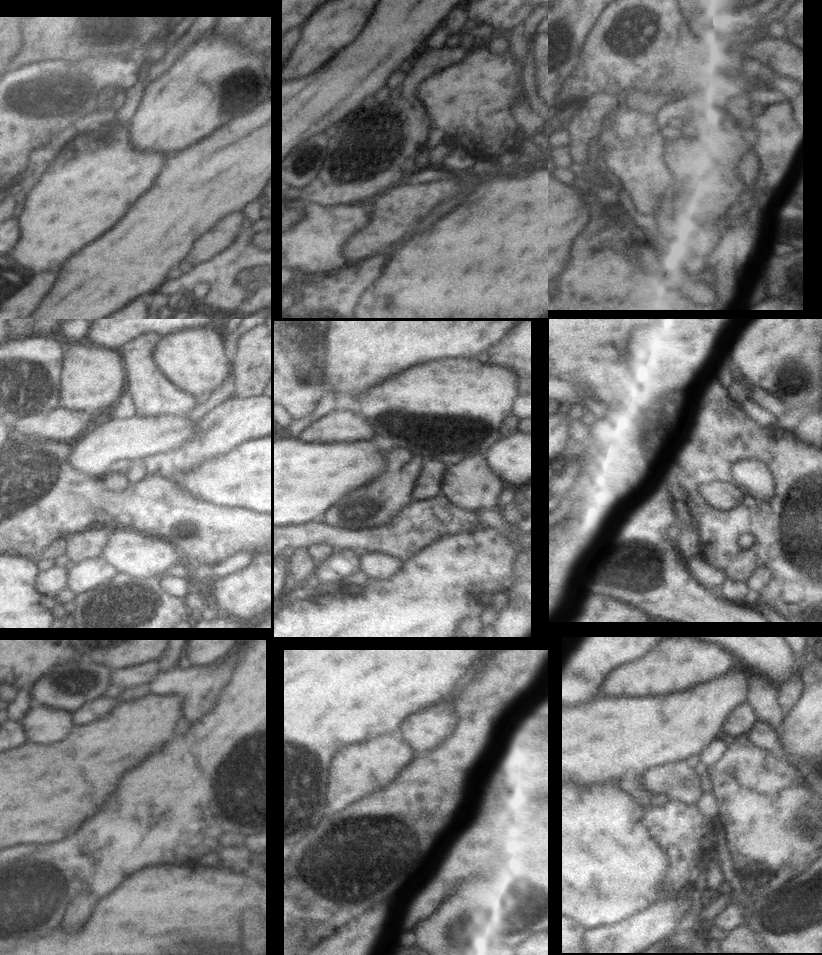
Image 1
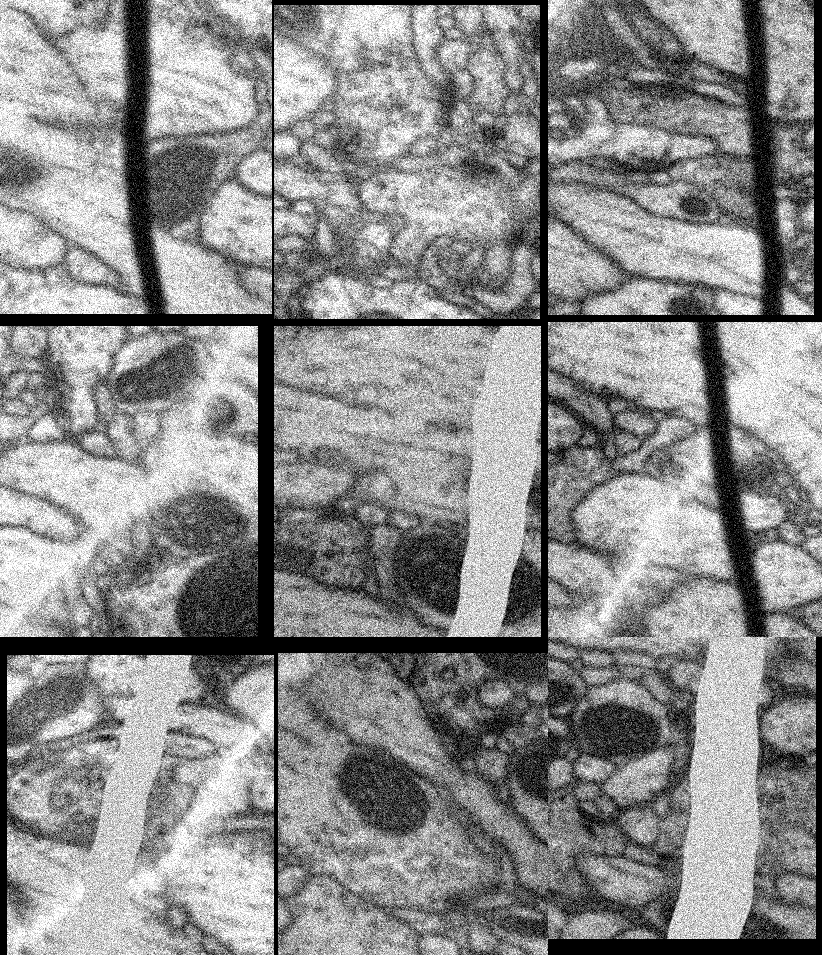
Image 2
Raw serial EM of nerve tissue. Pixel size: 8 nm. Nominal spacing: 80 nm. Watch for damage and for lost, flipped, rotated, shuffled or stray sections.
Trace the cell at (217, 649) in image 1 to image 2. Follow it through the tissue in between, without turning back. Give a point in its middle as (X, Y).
(692, 677)

